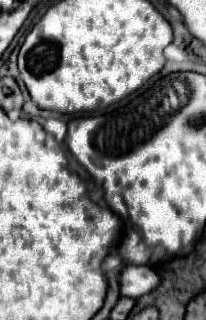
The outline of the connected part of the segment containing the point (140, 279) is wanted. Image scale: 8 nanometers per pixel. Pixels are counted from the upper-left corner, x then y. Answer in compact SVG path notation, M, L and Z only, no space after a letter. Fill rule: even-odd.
M128 265L120 277L124 297L142 297L160 285L162 277L148 265Z

